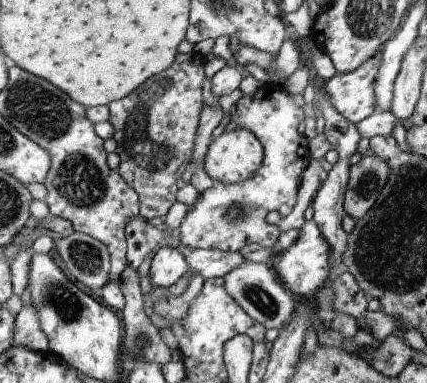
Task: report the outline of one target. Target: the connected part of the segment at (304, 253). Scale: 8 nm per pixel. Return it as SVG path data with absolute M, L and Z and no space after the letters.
M314 220L305 222L300 228L299 236L289 248L285 250L277 248L276 251L271 258L270 266L277 273L279 282L296 299L314 299L316 292L325 286L325 280L329 276L329 244L319 233Z

